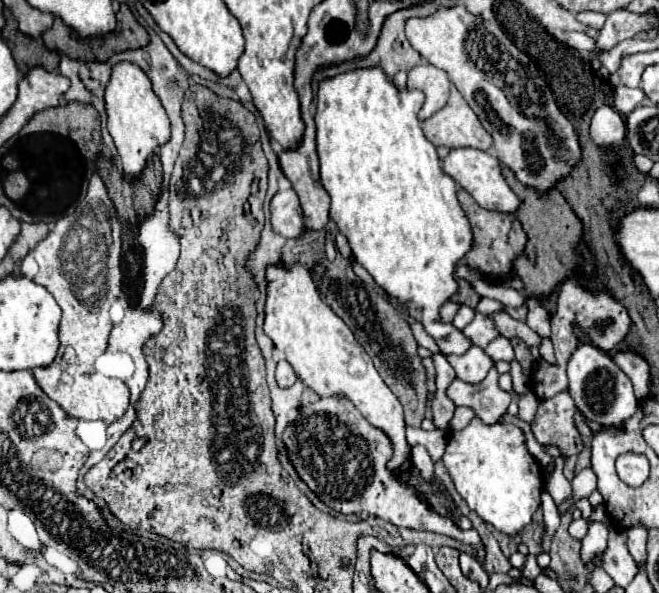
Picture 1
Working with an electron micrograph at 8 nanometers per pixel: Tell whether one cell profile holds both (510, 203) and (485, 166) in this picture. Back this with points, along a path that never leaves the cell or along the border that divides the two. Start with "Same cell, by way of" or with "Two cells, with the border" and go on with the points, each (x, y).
Same cell, by way of (489, 187)

